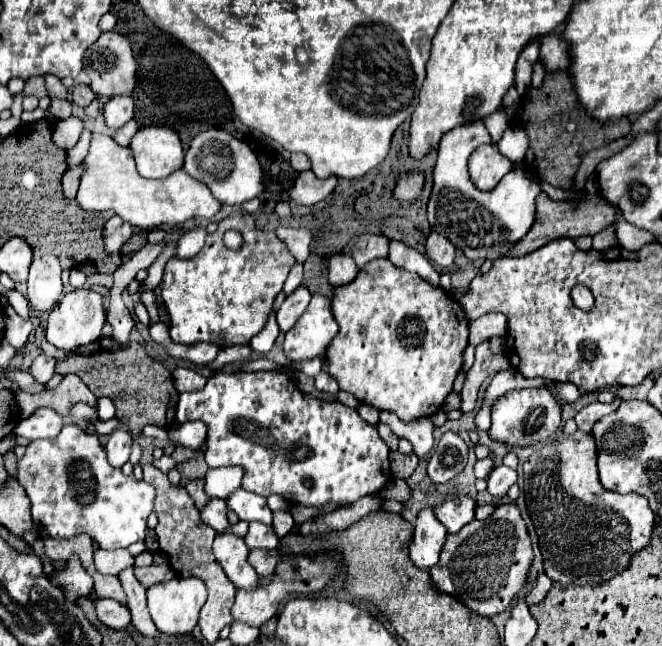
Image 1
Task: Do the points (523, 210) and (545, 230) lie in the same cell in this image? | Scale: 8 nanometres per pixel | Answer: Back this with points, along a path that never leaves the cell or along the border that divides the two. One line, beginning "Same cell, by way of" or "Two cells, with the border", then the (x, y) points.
Two cells, with the border (506, 257), (509, 250), (521, 238), (527, 235), (530, 227), (538, 218), (536, 215), (536, 199), (539, 194), (543, 193)

